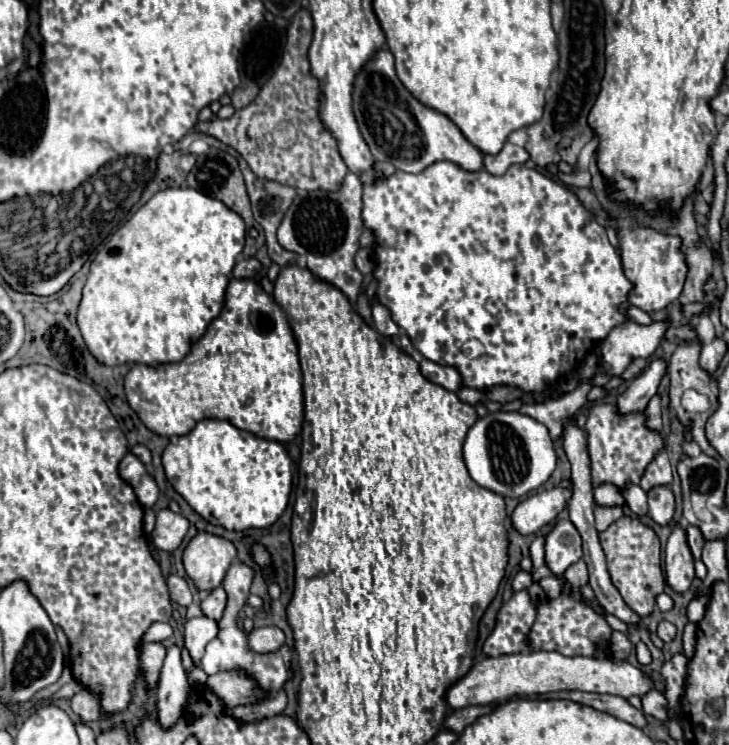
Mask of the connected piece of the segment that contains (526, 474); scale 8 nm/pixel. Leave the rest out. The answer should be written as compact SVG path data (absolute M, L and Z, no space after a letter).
M488 411L468 429L464 441L464 461L470 477L478 485L502 497L520 499L538 489L552 475L556 467L556 453L548 429L536 419L518 411Z

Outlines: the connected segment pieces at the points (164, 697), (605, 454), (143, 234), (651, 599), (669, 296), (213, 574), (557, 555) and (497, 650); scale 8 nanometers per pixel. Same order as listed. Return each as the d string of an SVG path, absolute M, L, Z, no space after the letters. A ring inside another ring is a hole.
M172 645L166 653L166 661L162 667L158 693L156 693L156 711L158 723L162 729L174 727L186 709L192 687L186 681L186 671L180 661L180 649Z
M610 403L594 405L588 411L586 431L588 431L588 451L590 451L590 461L592 461L594 485L600 485L604 481L614 483L616 487L624 487L626 481L640 483L644 469L654 459L658 449L662 449L664 445L660 433L644 427L644 419L646 419L644 413L618 415L616 405L610 405Z
M190 187L158 191L98 249L90 265L76 315L88 351L98 363L110 367L126 363L158 367L162 363L182 361L190 347L204 335L210 321L220 315L224 291L242 247L244 221L222 201Z
M622 517L614 521L606 531L600 531L600 543L606 555L606 565L610 579L624 603L636 611L640 617L646 617L656 607L656 595L664 589L664 575L660 567L660 541L652 527L644 525L640 519Z
M644 227L620 229L618 237L622 241L624 275L632 283L628 303L644 311L650 311L650 309L664 309L668 303L676 301L686 277L686 263L680 253L680 239Z
M198 533L184 549L182 563L186 575L198 589L212 591L222 585L222 579L234 557L236 549L230 541L210 533Z
M570 519L558 521L548 531L544 551L546 565L554 575L564 575L564 571L582 557L582 539Z
M518 591L510 601L502 605L496 617L496 625L488 639L484 641L482 651L486 655L498 657L508 653L522 653L528 649L528 631L536 619L536 603L530 601L526 591Z

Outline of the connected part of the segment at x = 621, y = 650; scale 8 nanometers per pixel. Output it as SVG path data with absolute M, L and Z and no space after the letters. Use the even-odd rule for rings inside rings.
M620 631L612 633L612 641L610 641L610 653L614 659L626 659L632 651L632 643L628 641L628 637Z

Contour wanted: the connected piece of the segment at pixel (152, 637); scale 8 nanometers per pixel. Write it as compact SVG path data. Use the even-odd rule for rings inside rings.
M152 623L146 631L146 635L142 635L142 643L150 643L150 641L166 641L172 637L172 627L168 623Z

